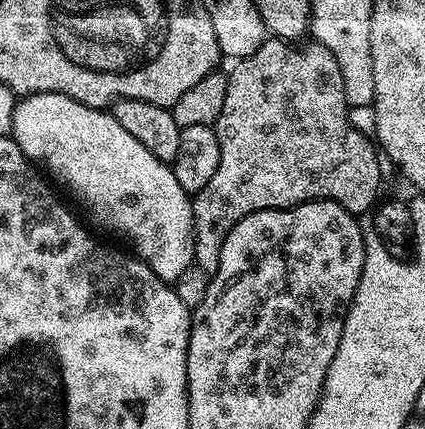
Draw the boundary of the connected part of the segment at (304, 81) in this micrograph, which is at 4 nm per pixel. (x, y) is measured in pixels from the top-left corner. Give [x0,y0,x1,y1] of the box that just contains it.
[191,37,381,277]

